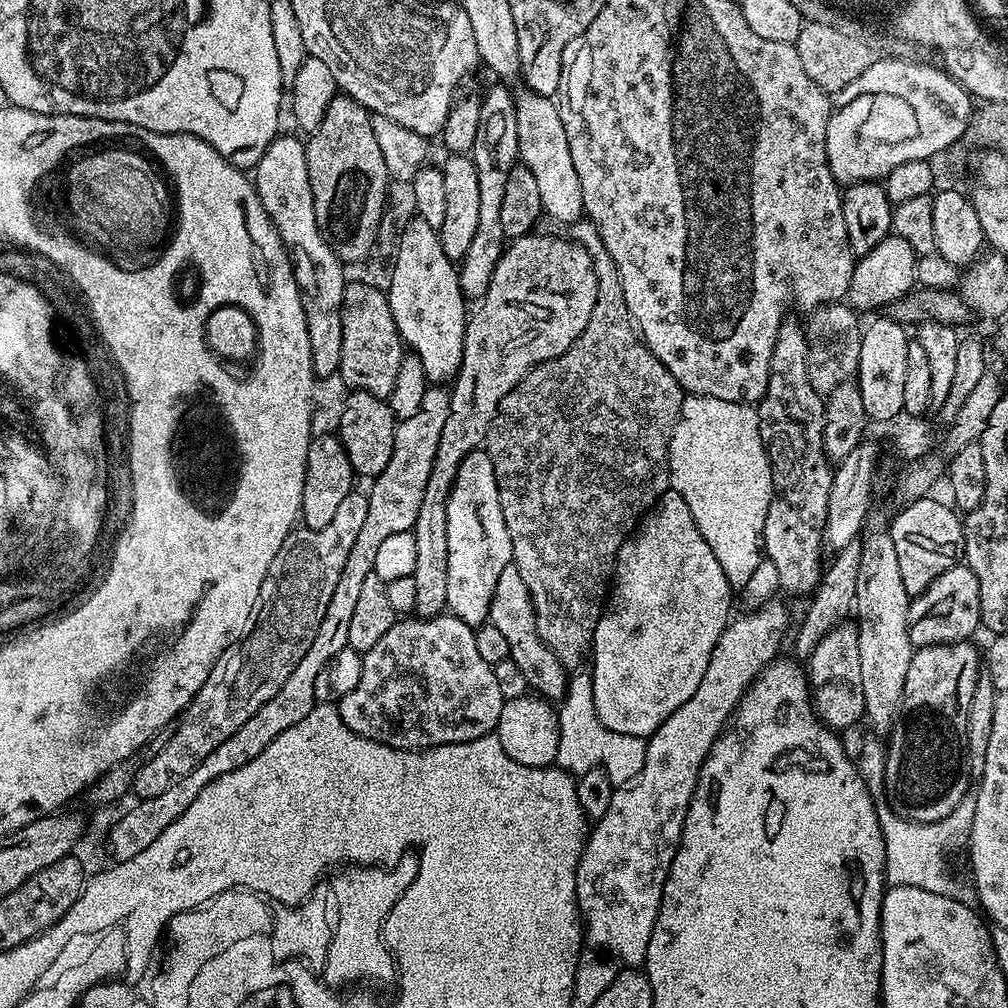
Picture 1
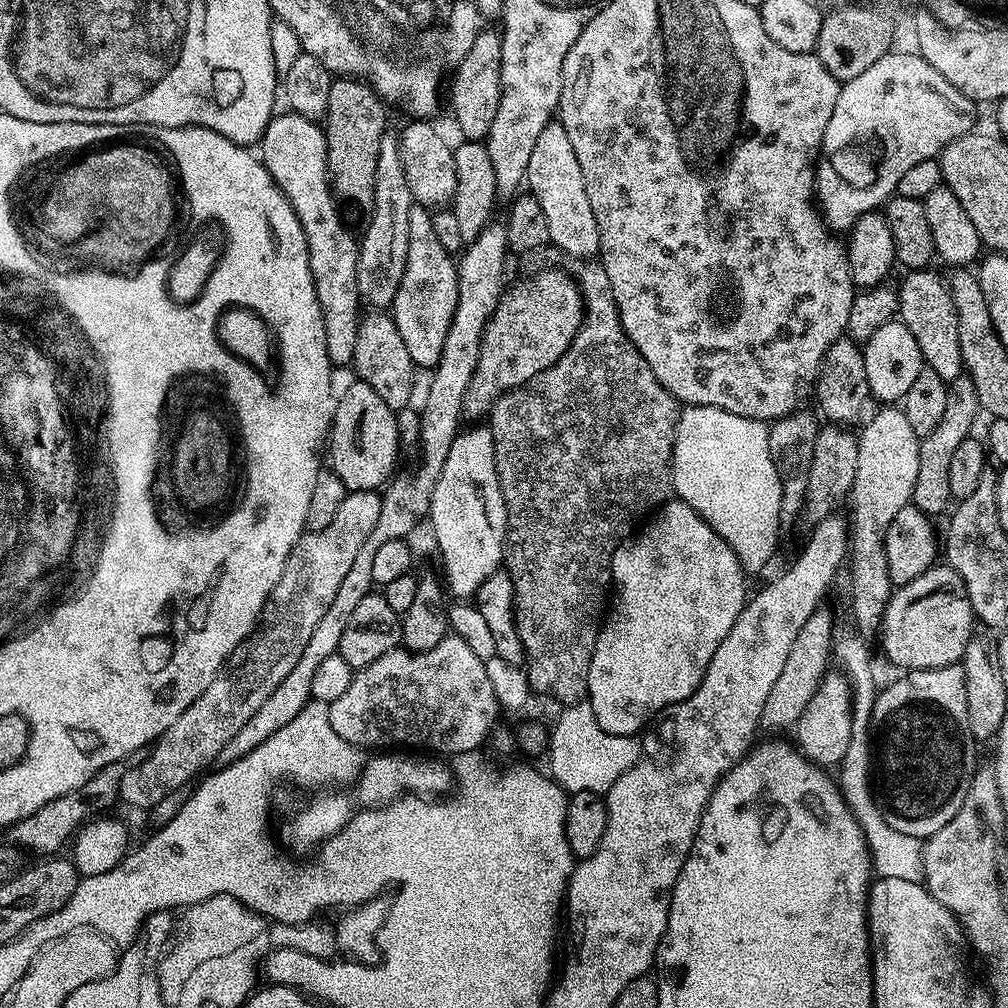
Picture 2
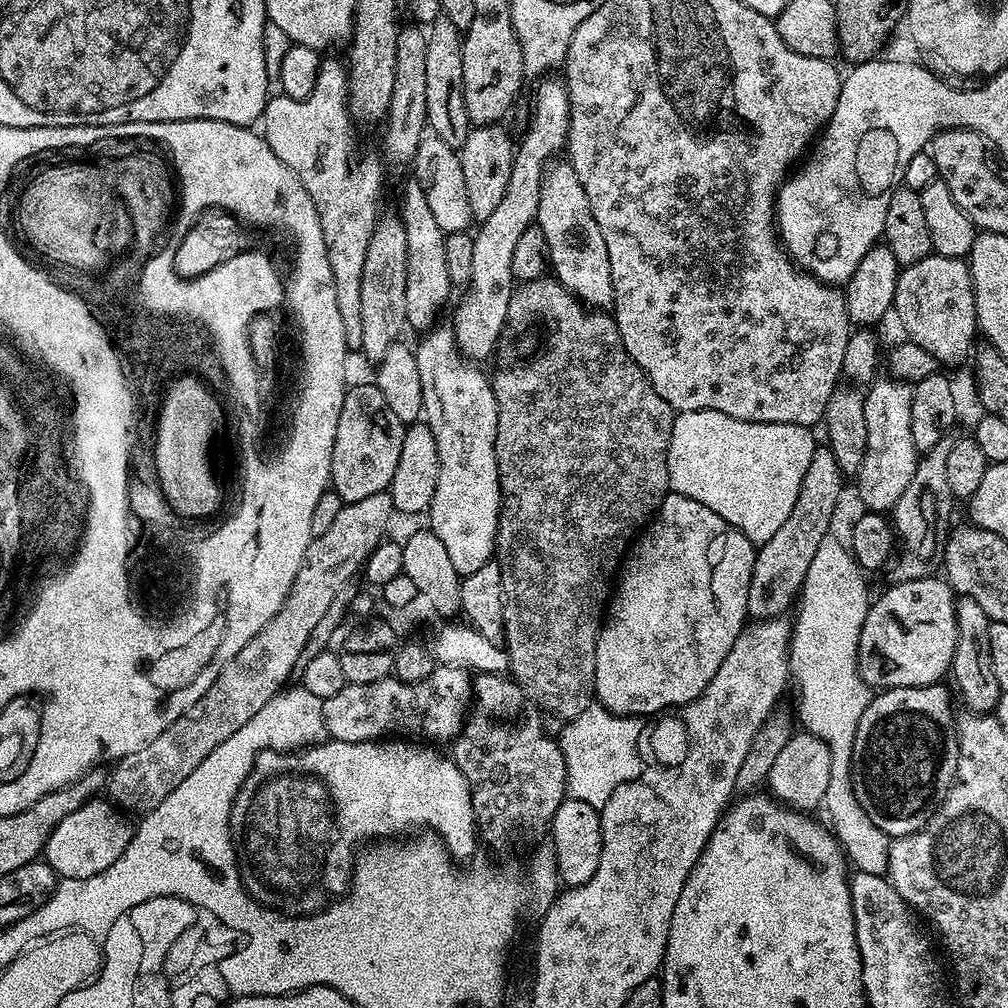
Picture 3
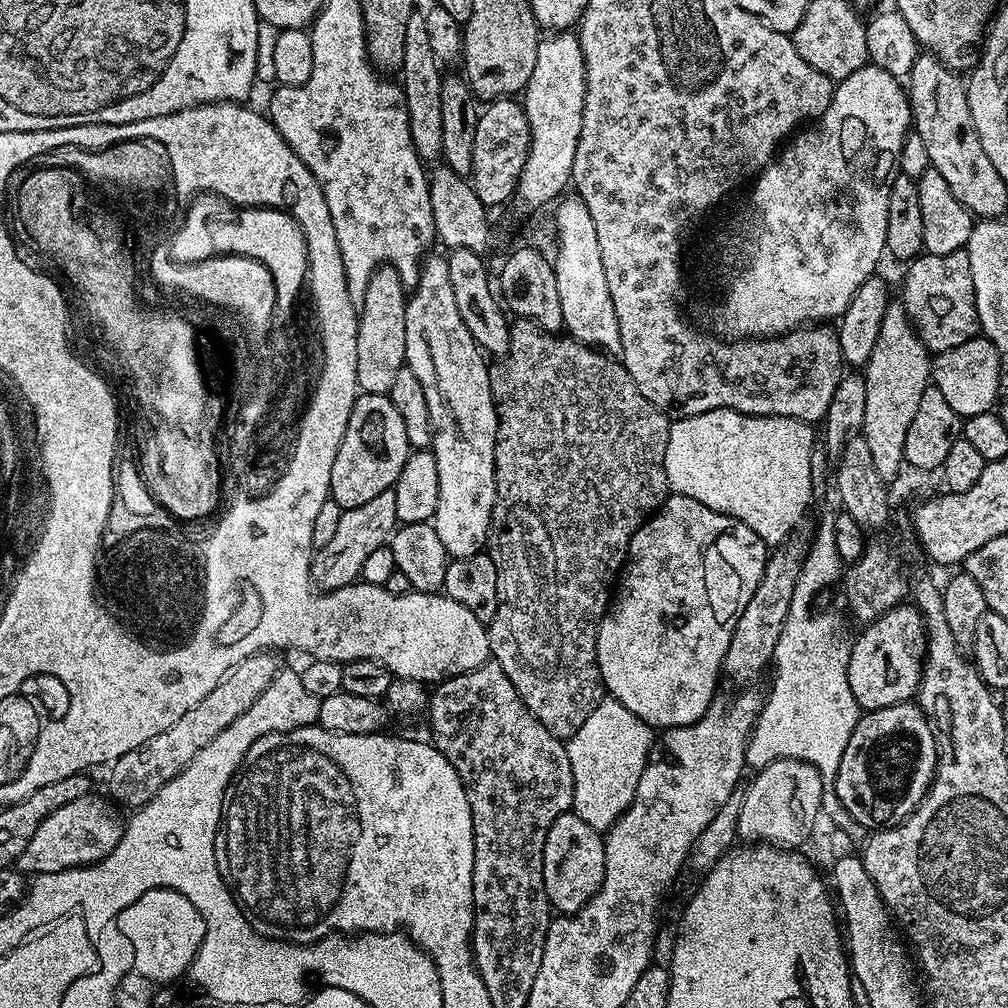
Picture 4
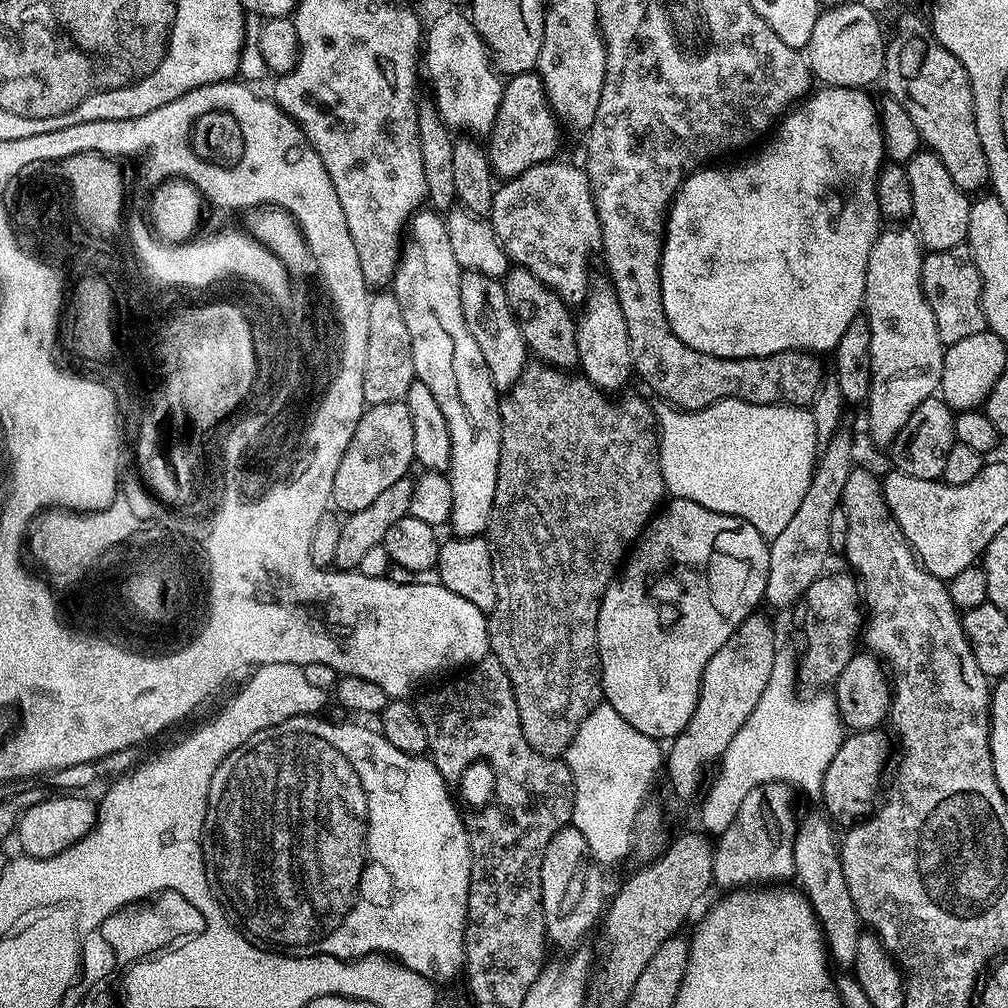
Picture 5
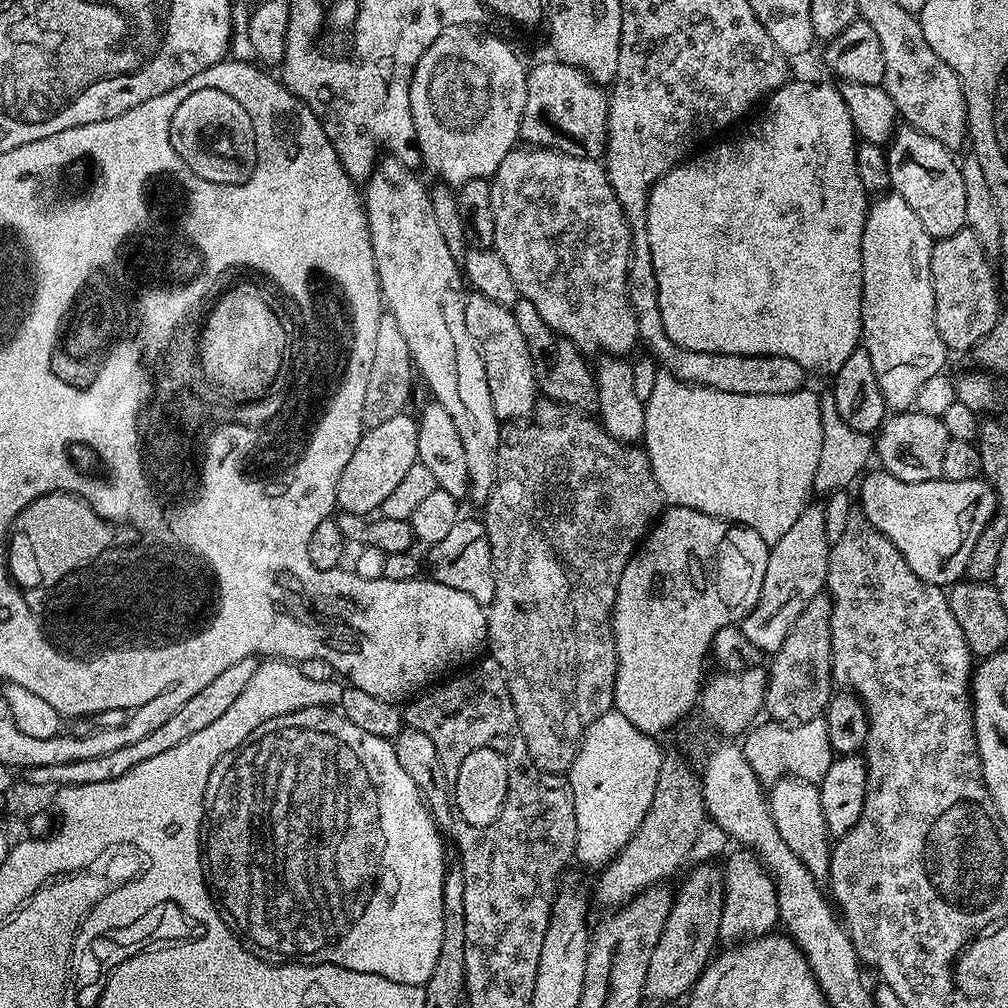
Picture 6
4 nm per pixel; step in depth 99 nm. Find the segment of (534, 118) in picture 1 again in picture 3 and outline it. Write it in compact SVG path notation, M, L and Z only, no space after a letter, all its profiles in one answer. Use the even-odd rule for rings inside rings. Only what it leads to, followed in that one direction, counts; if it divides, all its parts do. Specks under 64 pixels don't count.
M567 162L555 164L544 173L536 215L536 224L542 234L546 234L551 271L581 305L592 310L607 309L612 303L612 279L602 230L598 230L598 222L594 222L586 190L582 190L582 182L578 182L578 174L574 174L572 165Z

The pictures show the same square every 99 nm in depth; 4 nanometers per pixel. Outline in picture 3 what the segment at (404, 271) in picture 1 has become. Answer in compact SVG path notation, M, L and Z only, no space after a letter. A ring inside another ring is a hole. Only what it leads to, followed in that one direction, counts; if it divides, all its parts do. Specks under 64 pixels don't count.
M409 182L405 186L404 205L398 209L398 215L404 221L408 243L407 325L418 329L418 332L424 332L437 323L436 315L439 314L440 307L447 302L448 295L454 292L450 273L446 270L446 233L438 226L438 221L434 219L434 213L426 202L426 194L415 182Z

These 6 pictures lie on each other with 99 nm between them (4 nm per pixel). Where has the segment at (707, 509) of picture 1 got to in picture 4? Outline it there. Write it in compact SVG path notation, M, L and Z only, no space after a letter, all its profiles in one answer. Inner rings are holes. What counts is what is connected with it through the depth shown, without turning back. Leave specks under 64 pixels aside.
M729 408L722 410L710 410L706 414L698 414L697 416L679 417L669 427L668 441L666 442L666 462L664 469L666 470L666 478L668 479L669 489L677 496L685 496L686 498L694 498L694 502L702 502L702 506L706 506L715 512L726 514L730 518L738 518L738 522L746 522L746 526L750 526L750 530L754 530L754 534L758 534L758 538L762 538L765 544L769 546L779 546L789 539L788 536L800 524L800 519L804 516L804 511L808 508L808 503L812 500L812 443L817 443L818 436L814 433L813 425L804 424L800 420L794 418L782 418L781 416L747 416L741 412L735 412Z

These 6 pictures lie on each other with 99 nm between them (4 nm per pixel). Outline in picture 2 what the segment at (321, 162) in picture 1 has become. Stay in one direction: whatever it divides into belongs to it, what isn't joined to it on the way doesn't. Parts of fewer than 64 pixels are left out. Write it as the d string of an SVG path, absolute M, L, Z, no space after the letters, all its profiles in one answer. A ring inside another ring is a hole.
M355 78L333 79L328 115L322 121L328 143L328 178L332 195L352 212L368 214L374 206L374 170L378 170L378 146L386 134L387 111L371 84Z

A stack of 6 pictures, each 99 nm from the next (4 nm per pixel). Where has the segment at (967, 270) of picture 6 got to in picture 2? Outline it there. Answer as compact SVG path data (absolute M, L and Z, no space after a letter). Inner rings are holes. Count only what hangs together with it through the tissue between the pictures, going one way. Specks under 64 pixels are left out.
M912 270L898 284L898 316L904 319L904 328L914 334L918 350L922 350L925 365L943 380L953 380L964 372L962 350L958 346L958 314L945 277L933 270Z

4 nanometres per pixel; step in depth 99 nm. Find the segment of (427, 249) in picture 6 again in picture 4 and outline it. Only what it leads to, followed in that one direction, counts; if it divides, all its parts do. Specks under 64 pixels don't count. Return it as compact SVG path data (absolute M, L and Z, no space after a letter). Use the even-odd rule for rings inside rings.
M429 255L421 263L420 282L415 288L411 289L408 296L408 305L406 306L406 354L404 358L406 367L414 370L414 375L418 377L418 382L422 382L422 391L426 394L426 406L430 410L430 426L432 427L430 448L436 455L438 468L438 504L434 525L449 557L470 558L474 554L485 551L488 543L490 522L492 521L492 511L496 501L496 463L494 462L494 450L496 449L496 403L490 390L490 378L488 377L489 361L486 359L485 353L477 346L476 339L470 334L470 330L466 330L466 322L462 322L462 314L458 314L458 306L454 302L454 289L450 287L448 261L443 255L431 256Z

